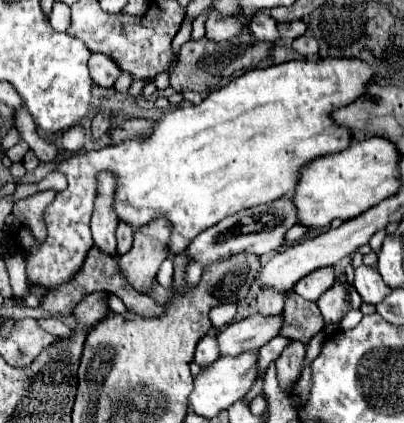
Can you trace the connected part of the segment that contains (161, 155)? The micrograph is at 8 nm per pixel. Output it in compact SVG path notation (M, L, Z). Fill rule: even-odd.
M301 59L267 69L253 69L209 93L199 105L185 105L167 111L153 125L153 131L147 137L127 139L119 145L109 145L99 151L87 151L59 161L55 171L61 171L67 177L69 187L57 193L55 201L43 213L47 227L43 243L33 239L33 245L25 249L23 259L27 267L27 281L31 285L43 285L45 289L57 289L63 281L69 281L75 273L79 273L79 265L83 265L83 257L87 257L91 249L89 221L97 197L97 175L101 171L109 171L117 179L113 209L119 221L127 223L133 231L159 217L171 223L171 237L167 245L171 255L183 253L195 235L219 223L227 215L291 195L295 177L305 163L321 155L339 153L349 145L351 133L345 127L335 125L331 113L337 107L345 107L361 97L371 77L373 69L369 65L349 59L321 59L319 63Z

